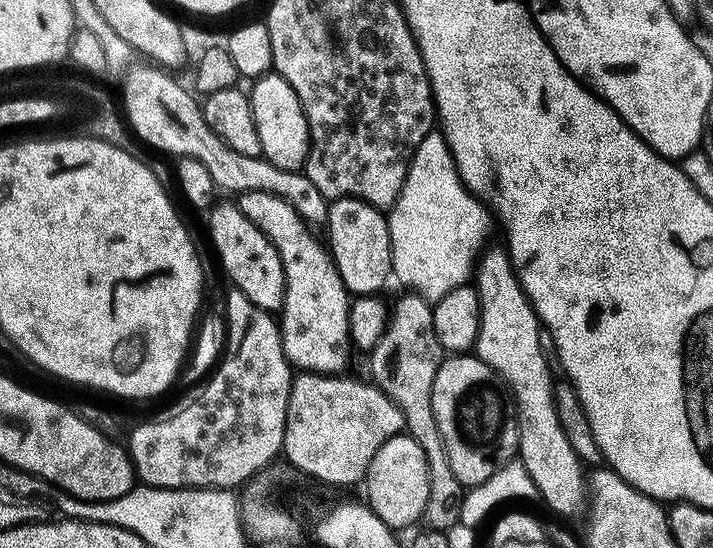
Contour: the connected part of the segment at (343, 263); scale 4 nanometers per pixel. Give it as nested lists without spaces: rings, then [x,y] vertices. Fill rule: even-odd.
[[[342,198],[341,200],[331,201],[327,205],[328,207],[328,240],[326,236],[326,247],[329,252],[332,253],[332,261],[336,264],[338,274],[342,278],[342,282],[346,286],[346,290],[353,297],[363,296],[377,296],[379,297],[384,291],[383,288],[387,286],[388,280],[393,279],[392,275],[392,239],[390,238],[390,226],[388,225],[388,216],[377,210],[374,206],[370,206],[370,202],[362,202],[361,200],[355,200],[354,198]]]

